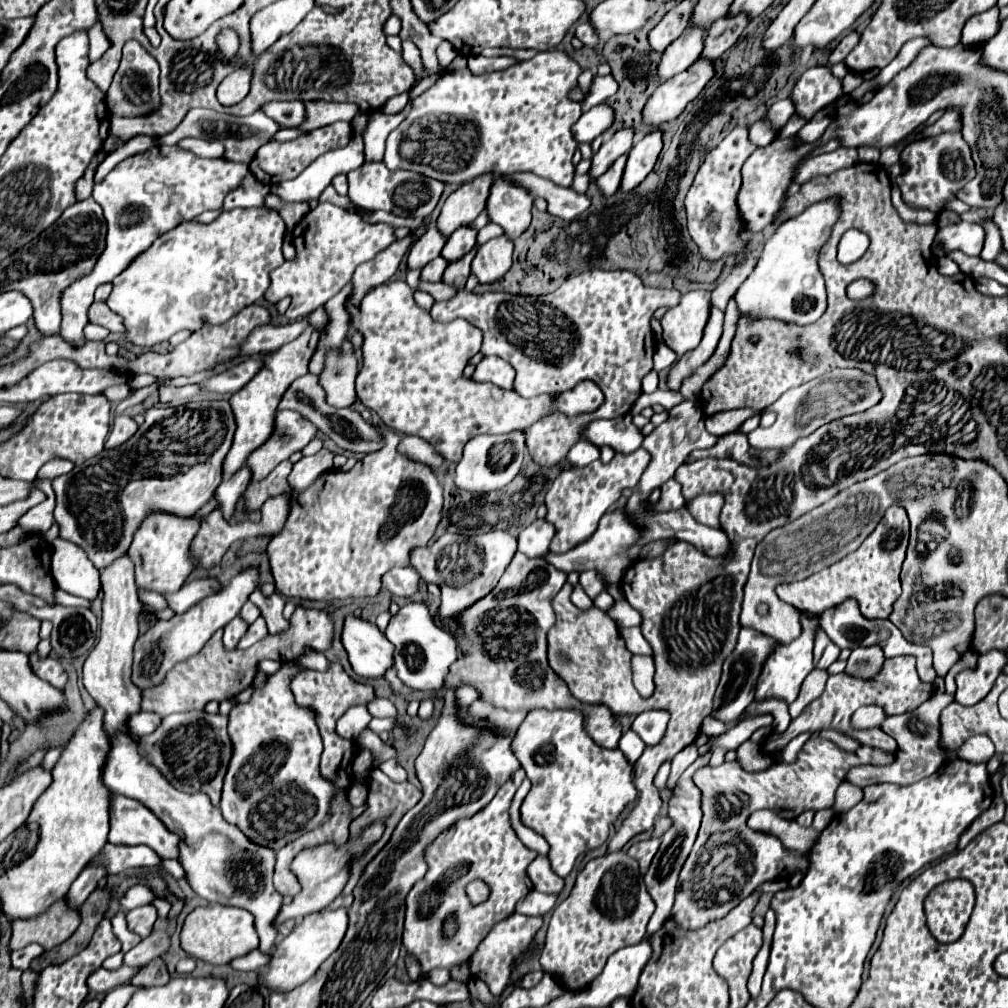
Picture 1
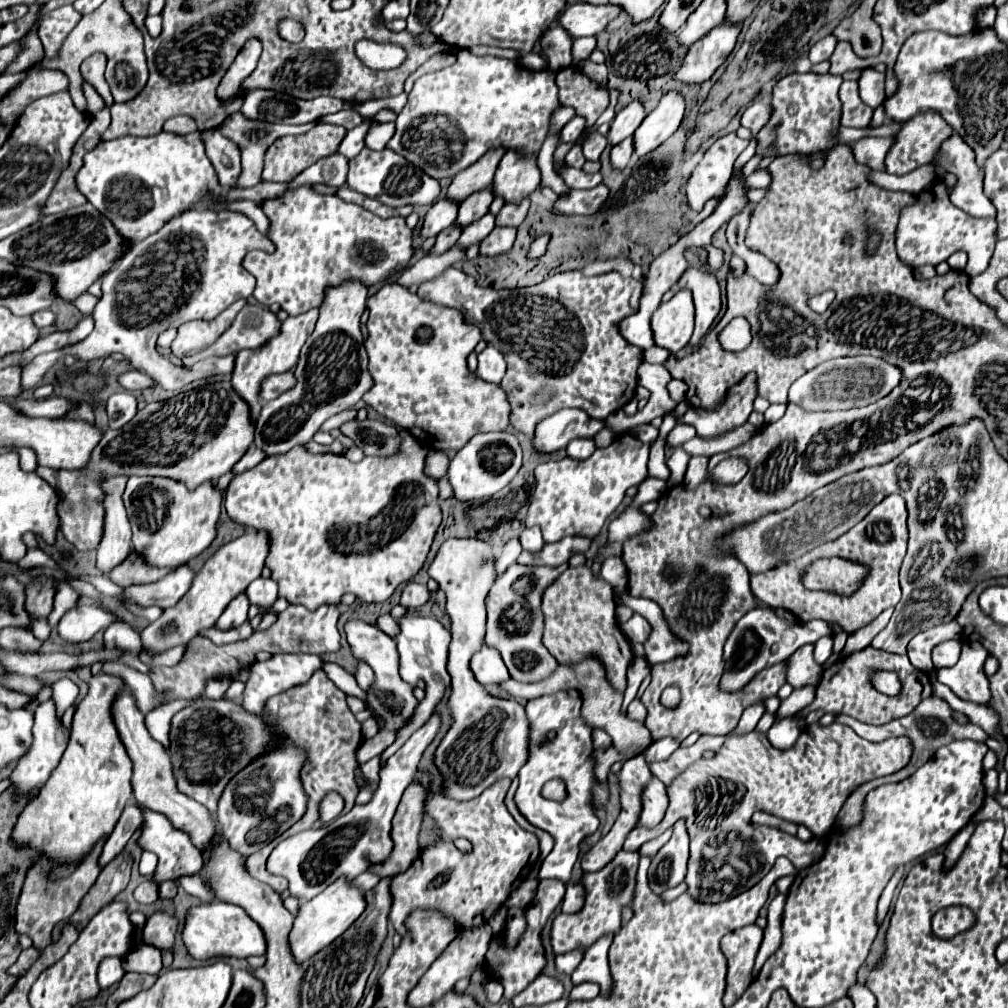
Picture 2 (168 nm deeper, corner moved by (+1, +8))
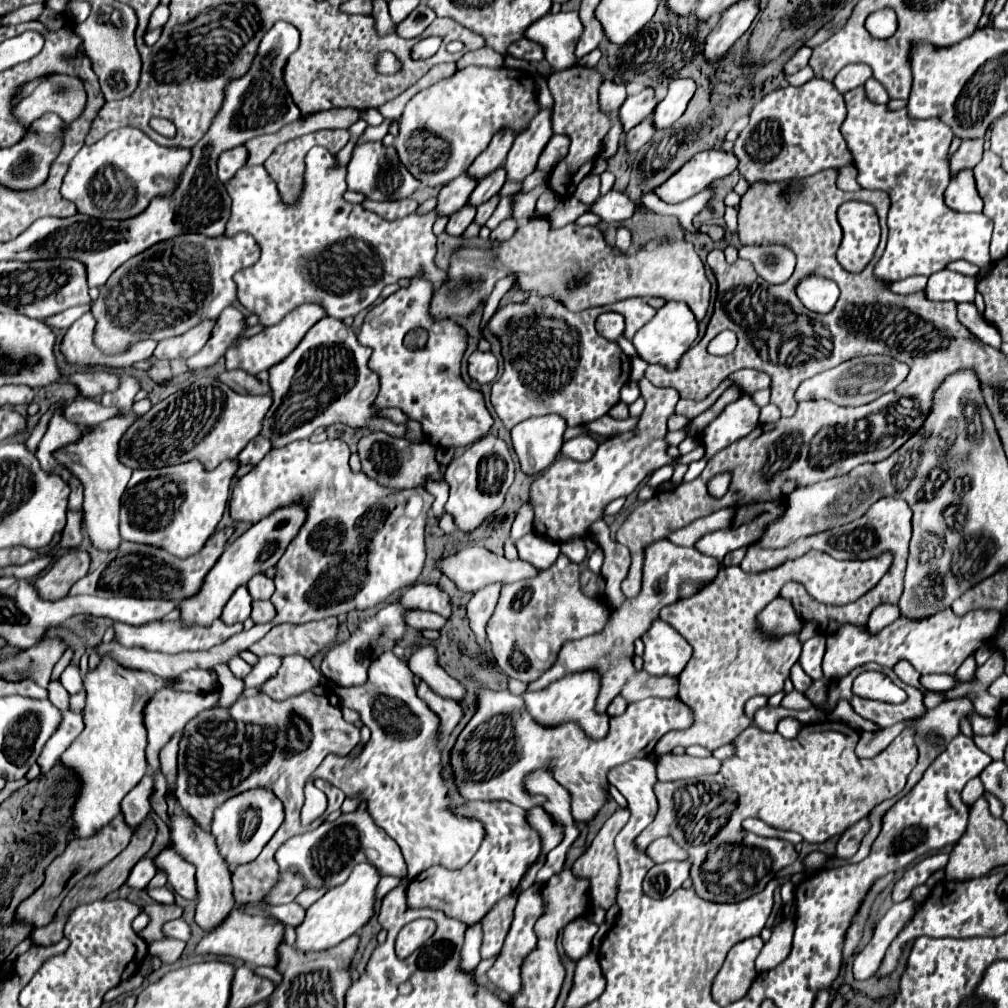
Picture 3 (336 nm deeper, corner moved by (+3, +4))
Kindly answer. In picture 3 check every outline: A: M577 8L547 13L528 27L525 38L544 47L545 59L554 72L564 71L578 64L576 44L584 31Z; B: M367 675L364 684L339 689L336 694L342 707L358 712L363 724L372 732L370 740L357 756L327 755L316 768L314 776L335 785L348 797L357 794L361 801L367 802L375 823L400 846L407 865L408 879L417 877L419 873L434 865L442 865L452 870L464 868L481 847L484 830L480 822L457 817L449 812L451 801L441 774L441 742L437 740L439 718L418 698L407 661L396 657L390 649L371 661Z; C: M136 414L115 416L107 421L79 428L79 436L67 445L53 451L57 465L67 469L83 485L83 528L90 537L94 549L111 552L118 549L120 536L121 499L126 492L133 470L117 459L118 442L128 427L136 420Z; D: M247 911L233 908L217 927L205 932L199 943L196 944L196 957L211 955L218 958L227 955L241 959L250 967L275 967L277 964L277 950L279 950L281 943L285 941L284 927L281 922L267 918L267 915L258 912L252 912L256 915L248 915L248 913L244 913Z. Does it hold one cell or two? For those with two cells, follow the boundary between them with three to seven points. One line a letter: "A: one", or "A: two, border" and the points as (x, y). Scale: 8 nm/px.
A: one
B: one
C: one
D: one

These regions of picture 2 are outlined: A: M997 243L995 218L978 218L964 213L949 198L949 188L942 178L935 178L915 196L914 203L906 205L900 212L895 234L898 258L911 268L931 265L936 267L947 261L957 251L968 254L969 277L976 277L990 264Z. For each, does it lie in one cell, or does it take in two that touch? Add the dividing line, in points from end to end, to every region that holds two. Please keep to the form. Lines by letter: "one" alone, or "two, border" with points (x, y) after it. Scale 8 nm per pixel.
A: one

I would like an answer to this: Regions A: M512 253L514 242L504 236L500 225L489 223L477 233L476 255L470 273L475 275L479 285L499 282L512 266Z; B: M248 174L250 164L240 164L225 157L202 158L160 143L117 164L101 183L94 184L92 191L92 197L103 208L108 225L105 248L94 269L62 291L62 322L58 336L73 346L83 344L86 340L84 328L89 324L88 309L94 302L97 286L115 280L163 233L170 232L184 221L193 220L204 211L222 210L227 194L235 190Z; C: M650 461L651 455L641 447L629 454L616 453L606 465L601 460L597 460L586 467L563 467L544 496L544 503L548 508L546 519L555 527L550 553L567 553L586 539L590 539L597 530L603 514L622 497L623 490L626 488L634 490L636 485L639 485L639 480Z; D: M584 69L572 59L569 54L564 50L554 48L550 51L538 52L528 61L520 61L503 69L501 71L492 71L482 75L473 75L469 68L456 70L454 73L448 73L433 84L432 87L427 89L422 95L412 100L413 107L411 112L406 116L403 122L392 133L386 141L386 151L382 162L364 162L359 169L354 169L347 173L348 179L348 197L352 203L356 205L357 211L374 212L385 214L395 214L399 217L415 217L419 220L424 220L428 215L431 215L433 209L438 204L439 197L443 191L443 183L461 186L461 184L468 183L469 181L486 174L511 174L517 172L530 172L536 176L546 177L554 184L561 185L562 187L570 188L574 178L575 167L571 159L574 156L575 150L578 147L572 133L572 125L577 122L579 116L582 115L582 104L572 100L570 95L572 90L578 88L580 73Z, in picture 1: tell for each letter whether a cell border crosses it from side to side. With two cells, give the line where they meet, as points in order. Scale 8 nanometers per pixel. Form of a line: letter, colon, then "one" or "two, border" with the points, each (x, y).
A: two, border (503, 236), (499, 235), (490, 238), (476, 247)
B: one
C: one
D: two, border (382, 161), (391, 170), (414, 170), (443, 182)

